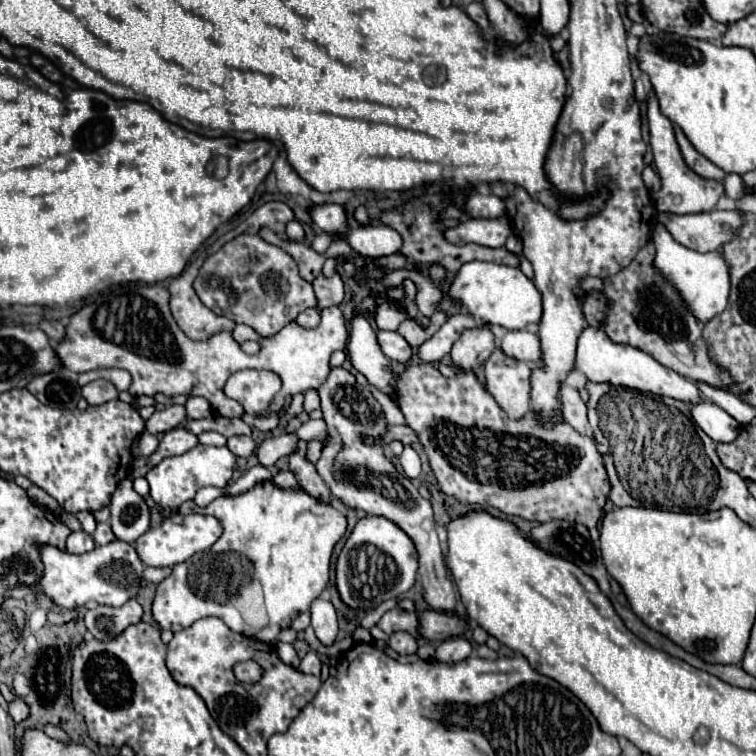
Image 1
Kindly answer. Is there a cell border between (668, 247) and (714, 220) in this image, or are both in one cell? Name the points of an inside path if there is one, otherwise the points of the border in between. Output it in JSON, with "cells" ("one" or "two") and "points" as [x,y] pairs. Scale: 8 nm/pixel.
{"cells":"two","points":[[656,221],[665,225],[675,241],[678,241],[685,247],[689,247],[689,249],[694,249],[701,253],[721,249]]}

